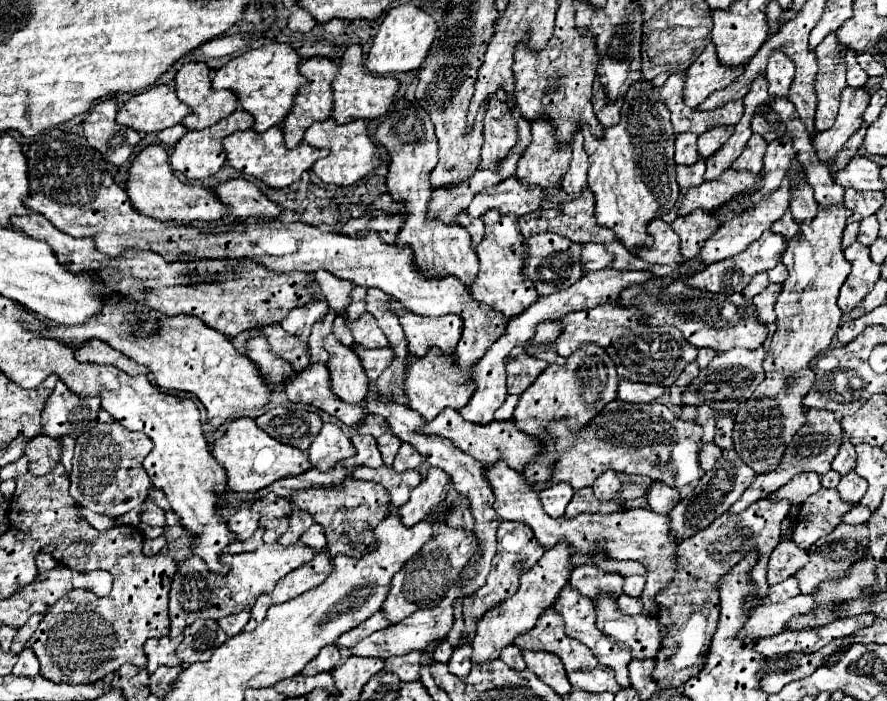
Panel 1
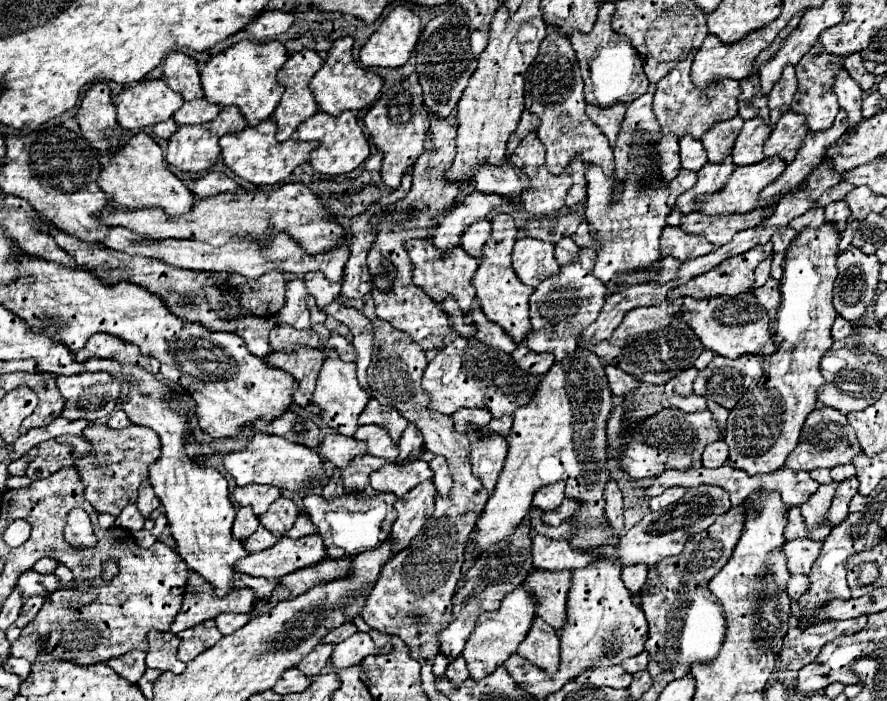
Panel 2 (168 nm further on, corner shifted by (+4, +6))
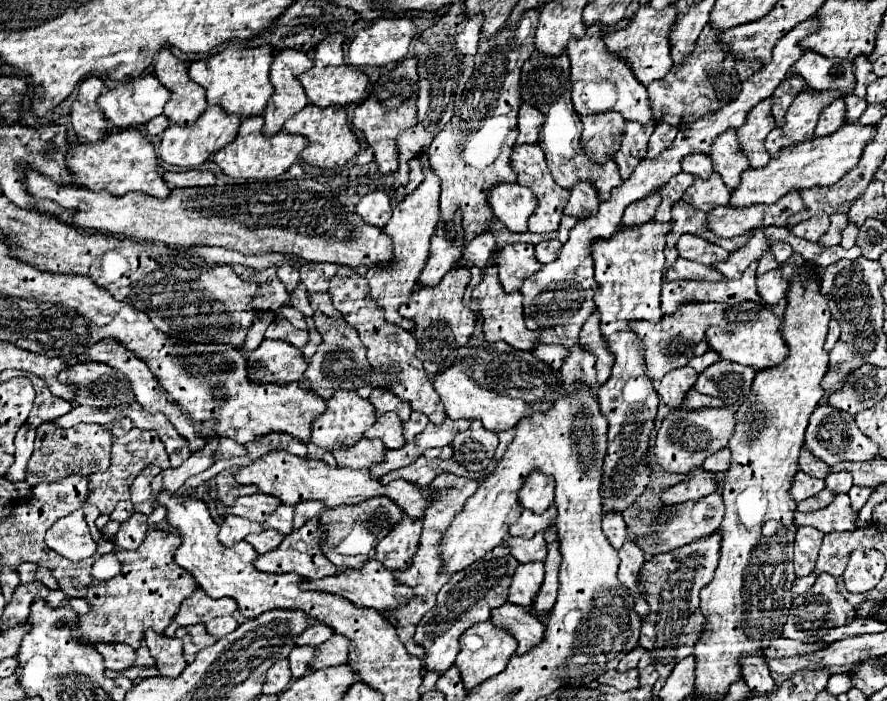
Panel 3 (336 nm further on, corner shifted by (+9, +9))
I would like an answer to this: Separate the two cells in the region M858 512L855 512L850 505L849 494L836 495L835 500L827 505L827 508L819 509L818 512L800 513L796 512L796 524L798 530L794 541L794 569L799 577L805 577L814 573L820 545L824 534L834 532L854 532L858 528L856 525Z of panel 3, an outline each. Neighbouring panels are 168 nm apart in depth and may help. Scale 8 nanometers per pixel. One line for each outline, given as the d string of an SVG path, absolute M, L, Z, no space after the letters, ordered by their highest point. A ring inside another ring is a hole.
M849 494L836 495L835 500L827 505L827 508L819 509L818 512L796 512L796 524L798 527L814 527L824 534L834 532L854 532L858 512L850 505Z
M798 527L794 541L794 569L799 577L814 573L824 533L814 527Z

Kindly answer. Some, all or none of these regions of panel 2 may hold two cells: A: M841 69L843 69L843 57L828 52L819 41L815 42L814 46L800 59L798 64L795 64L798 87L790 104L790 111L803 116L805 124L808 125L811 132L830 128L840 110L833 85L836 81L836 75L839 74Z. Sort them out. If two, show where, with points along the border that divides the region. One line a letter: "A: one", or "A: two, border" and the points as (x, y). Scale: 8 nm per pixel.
A: one

